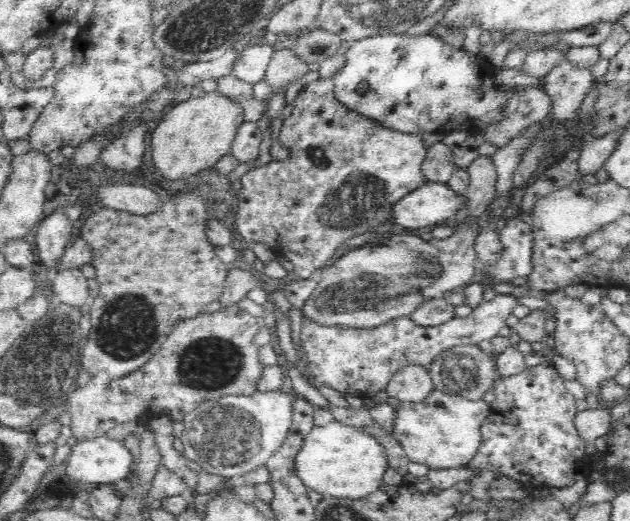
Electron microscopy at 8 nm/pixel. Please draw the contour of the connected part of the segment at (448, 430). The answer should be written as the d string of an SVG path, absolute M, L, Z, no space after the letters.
M435 388L420 402L400 402L396 420L389 431L402 445L413 463L423 463L430 469L463 467L475 457L481 445L480 427L486 420L490 405L483 399L471 400Z

